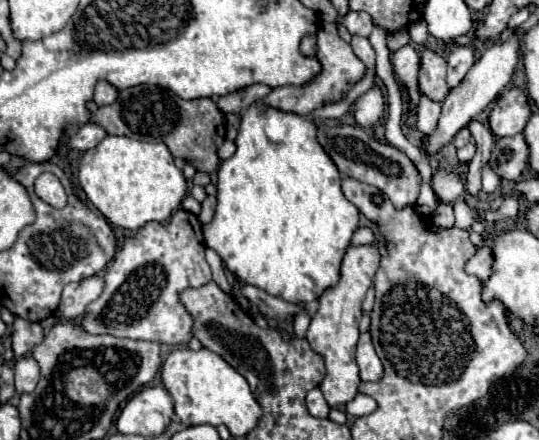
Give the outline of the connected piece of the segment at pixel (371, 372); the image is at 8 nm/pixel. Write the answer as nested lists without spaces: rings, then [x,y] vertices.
[[[361,333],[359,335],[359,345],[357,345],[357,365],[359,365],[359,375],[361,381],[379,381],[385,371],[383,365],[373,349],[373,341],[371,341],[371,333]]]

